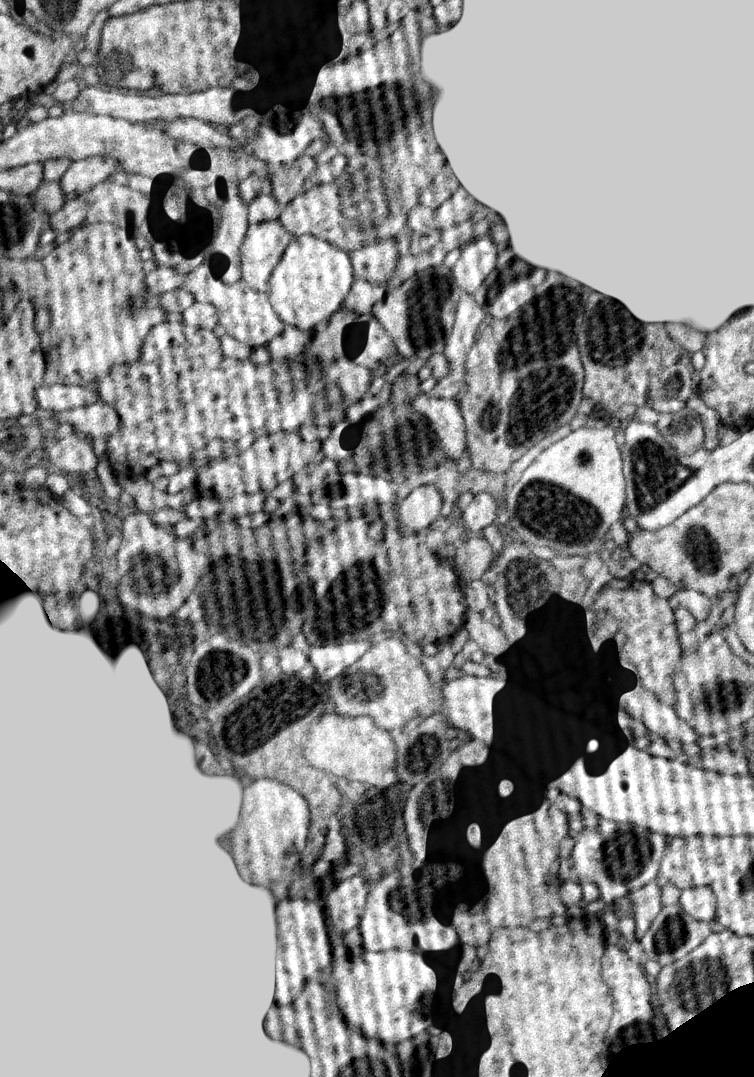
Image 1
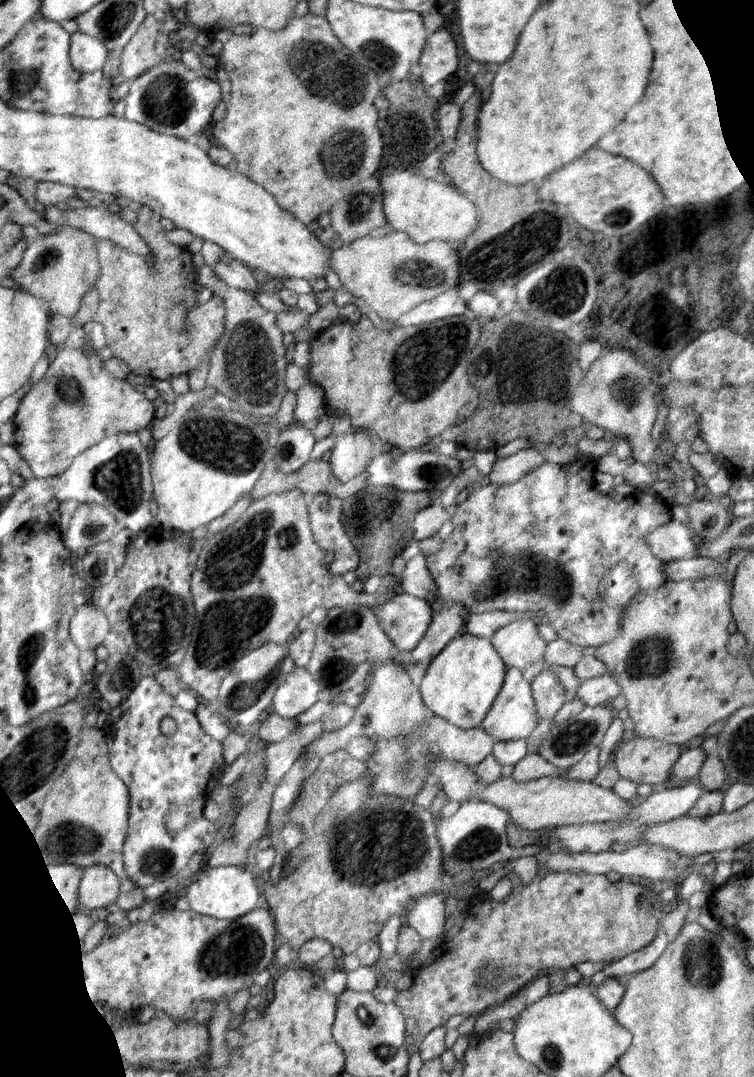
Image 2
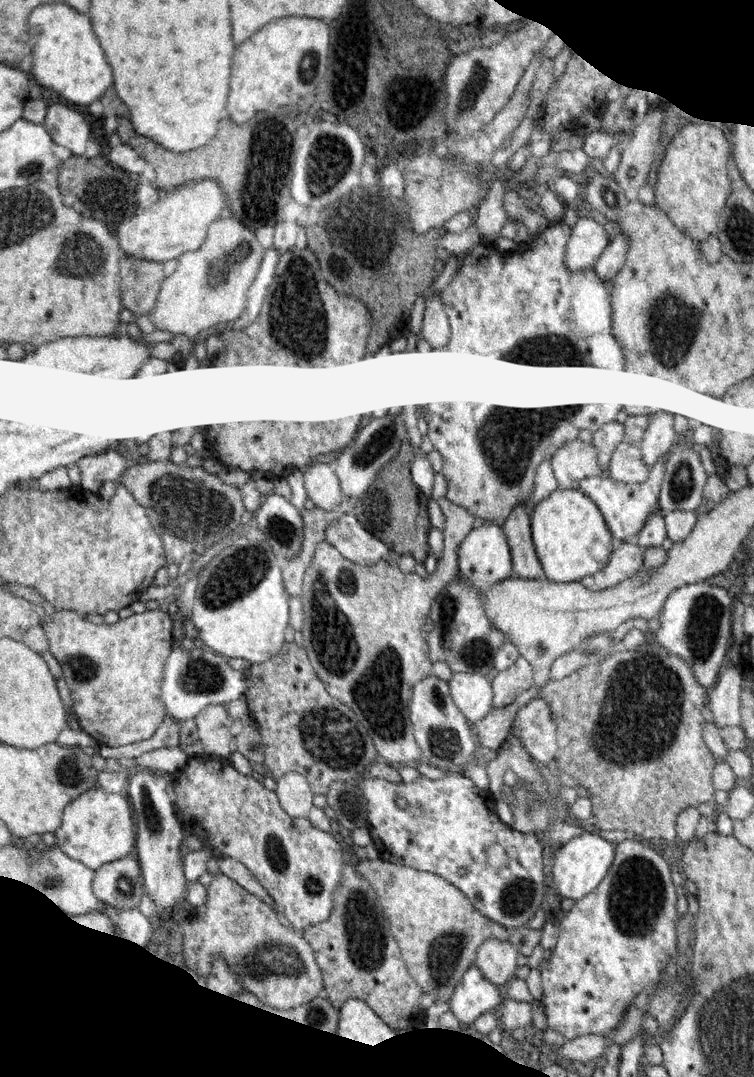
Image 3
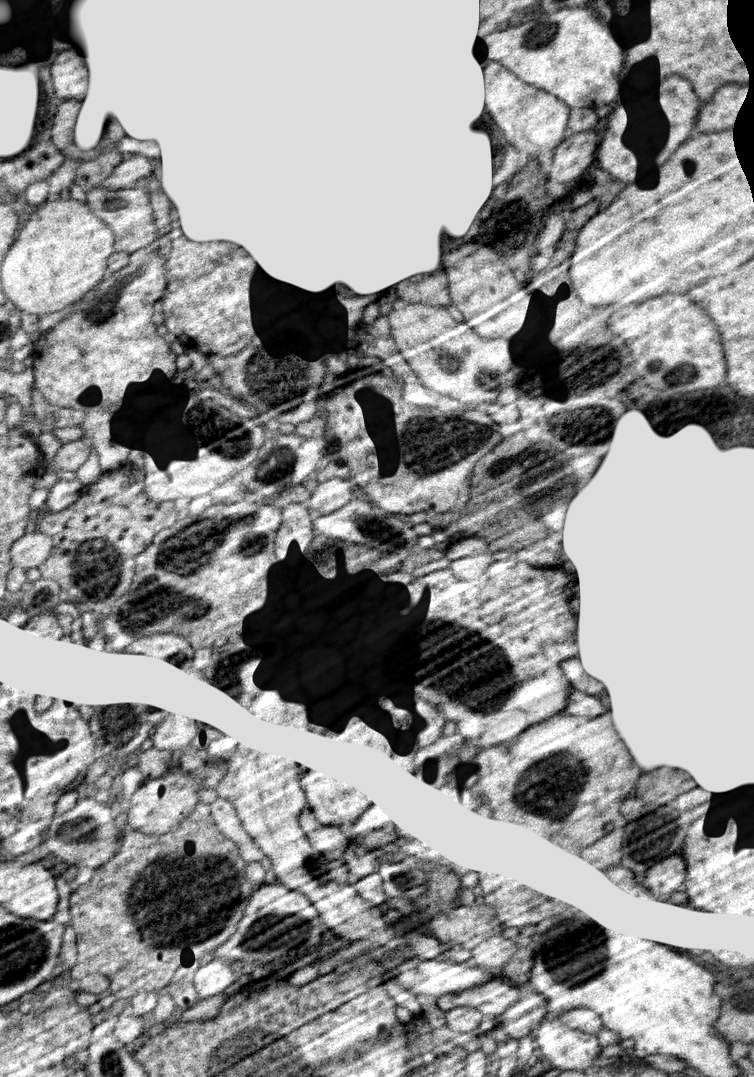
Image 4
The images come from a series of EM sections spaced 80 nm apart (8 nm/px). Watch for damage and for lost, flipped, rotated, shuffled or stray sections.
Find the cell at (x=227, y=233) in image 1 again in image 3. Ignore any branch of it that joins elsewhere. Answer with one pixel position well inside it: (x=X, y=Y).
(x=625, y=465)

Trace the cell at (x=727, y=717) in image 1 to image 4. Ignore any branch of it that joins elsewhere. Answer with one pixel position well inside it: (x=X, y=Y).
(x=128, y=213)

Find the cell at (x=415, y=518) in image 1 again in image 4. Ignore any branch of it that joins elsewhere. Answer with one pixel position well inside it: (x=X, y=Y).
(x=328, y=497)

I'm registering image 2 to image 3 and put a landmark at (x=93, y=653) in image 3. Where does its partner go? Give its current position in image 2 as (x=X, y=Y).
(x=80, y=377)

